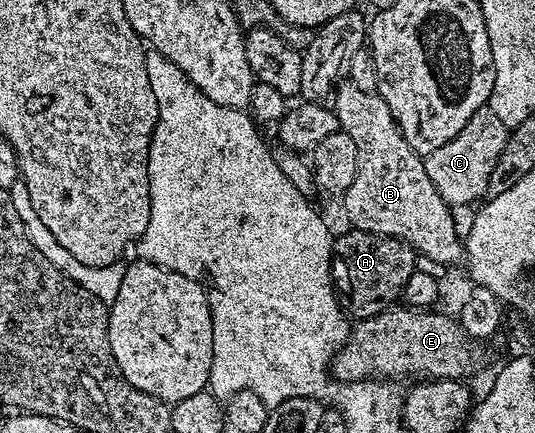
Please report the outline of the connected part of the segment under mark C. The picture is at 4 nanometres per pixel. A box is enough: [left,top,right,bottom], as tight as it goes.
[422,105,508,209]

